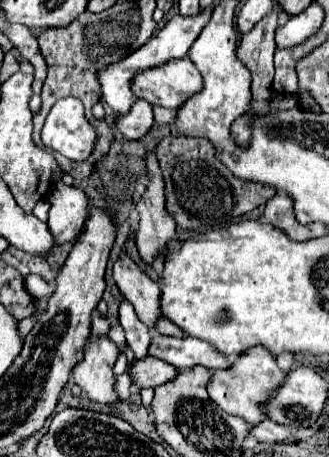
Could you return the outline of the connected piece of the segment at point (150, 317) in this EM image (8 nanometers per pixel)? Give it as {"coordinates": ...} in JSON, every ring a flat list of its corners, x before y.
{"coordinates":[[123,251,115,261,113,279,119,291,133,303,137,317,145,325,153,325,161,317,159,283,155,283,145,271,141,271,127,251]]}

